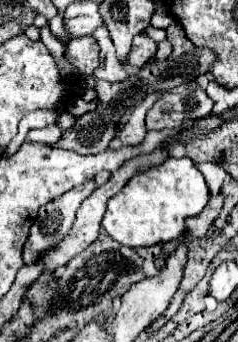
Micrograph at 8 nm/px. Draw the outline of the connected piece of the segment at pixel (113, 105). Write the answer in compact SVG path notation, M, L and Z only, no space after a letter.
M173 22L167 28L167 38L173 44L173 54L167 60L163 60L163 62L151 60L137 74L131 74L121 84L109 84L105 80L97 80L95 82L95 90L97 90L97 98L99 98L97 110L79 116L75 130L63 134L59 144L55 144L55 148L59 146L65 150L73 150L77 154L83 154L83 156L99 154L99 152L109 148L111 138L117 134L117 122L123 116L127 116L135 108L135 104L139 104L149 92L171 92L177 86L189 82L189 80L195 80L199 74L209 72L209 64L213 62L213 52L205 52L203 48L193 48L193 44L189 44L189 38L185 36L181 24Z

